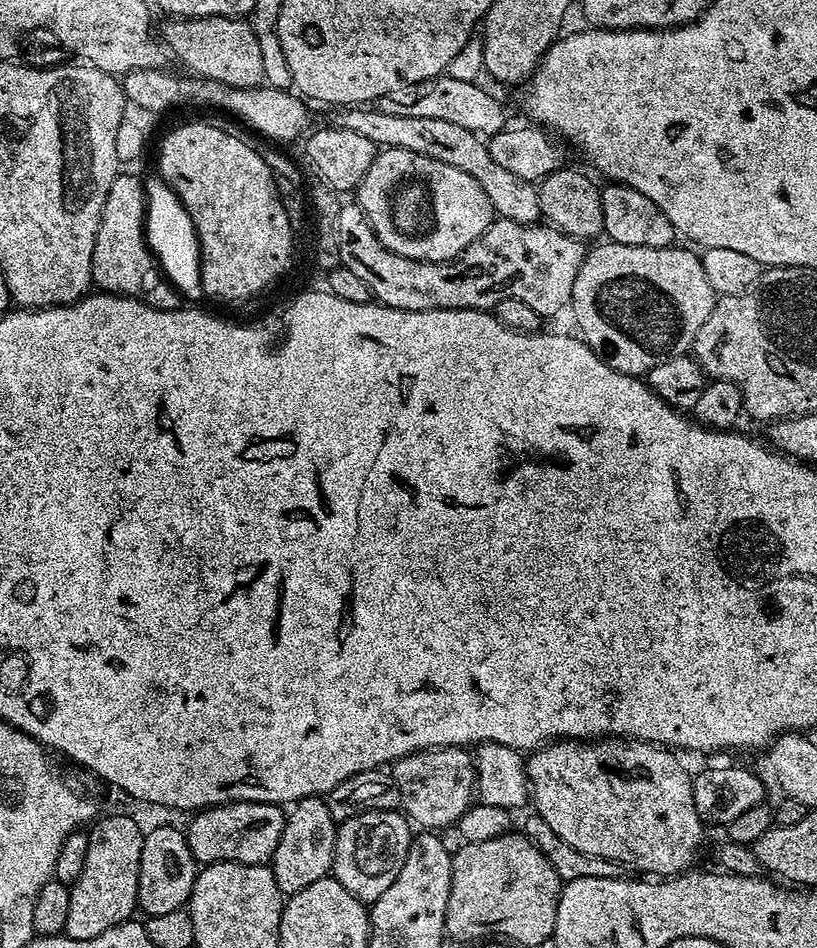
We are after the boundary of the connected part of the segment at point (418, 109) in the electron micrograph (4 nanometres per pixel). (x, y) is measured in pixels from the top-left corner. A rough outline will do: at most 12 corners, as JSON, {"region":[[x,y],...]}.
{"region":[[441,74],[380,97],[386,114],[442,118],[481,138],[509,123],[479,83]]}

